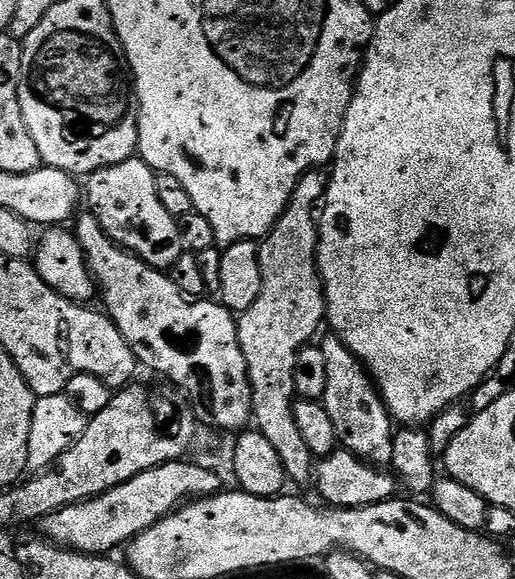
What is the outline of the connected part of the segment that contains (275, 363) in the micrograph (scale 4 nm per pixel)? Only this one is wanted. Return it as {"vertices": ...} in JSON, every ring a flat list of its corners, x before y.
{"vertices":[[323,170,306,172,298,181,288,208,280,214,280,220,259,244,262,293,258,293,258,301,254,301,254,305,250,305,250,309,239,316,236,329,240,348,246,357,248,380,252,386,252,419,255,430,262,432,266,441,274,445,275,451,282,457,285,476,296,483,304,483,307,479,309,482,314,475,314,457,310,449,306,449,306,441,298,424,294,422,294,404,298,399,294,385,294,367,299,351,315,340,312,338,315,337,316,330,320,326,323,328,326,323,324,283,320,279,320,266,316,264,316,250,320,244,318,208,324,192,328,190,328,180,329,176]]}

